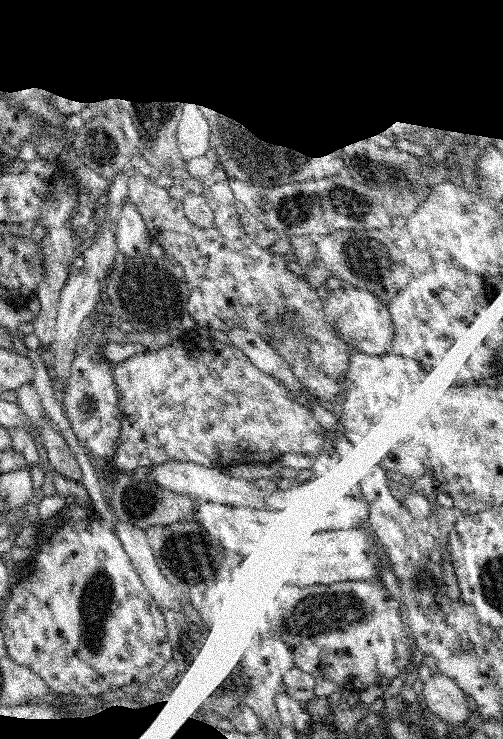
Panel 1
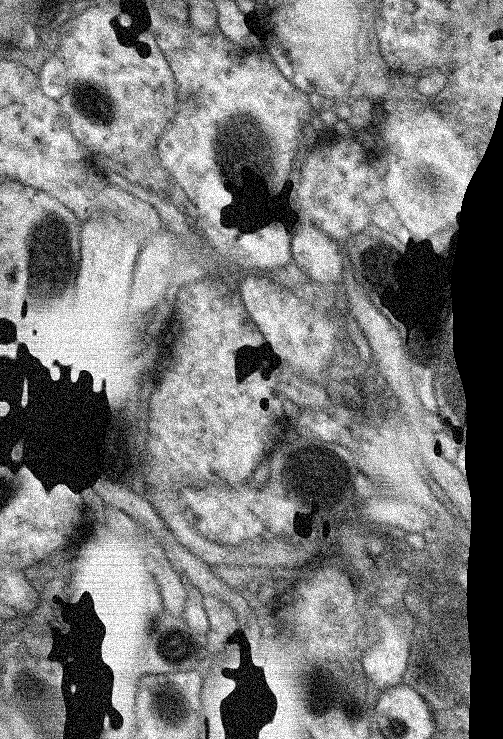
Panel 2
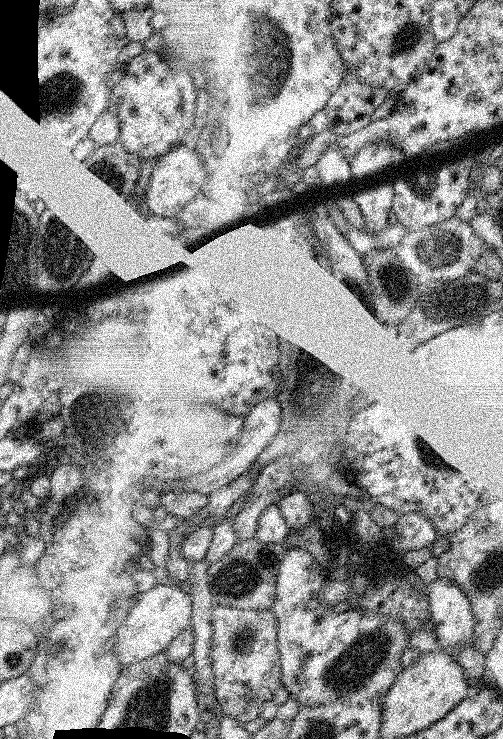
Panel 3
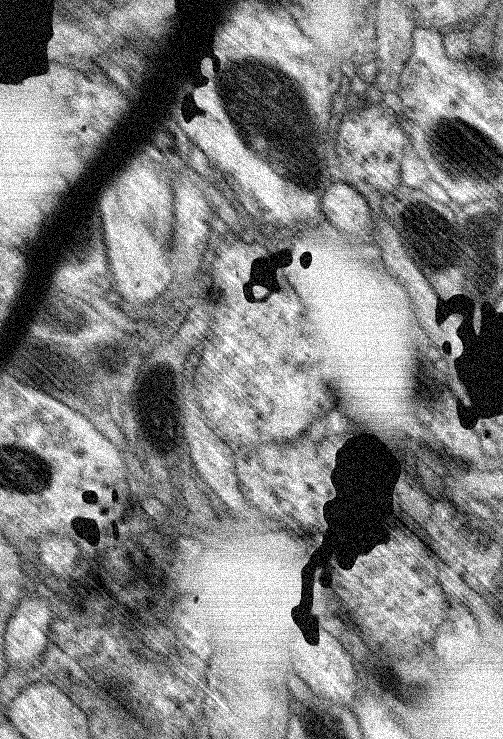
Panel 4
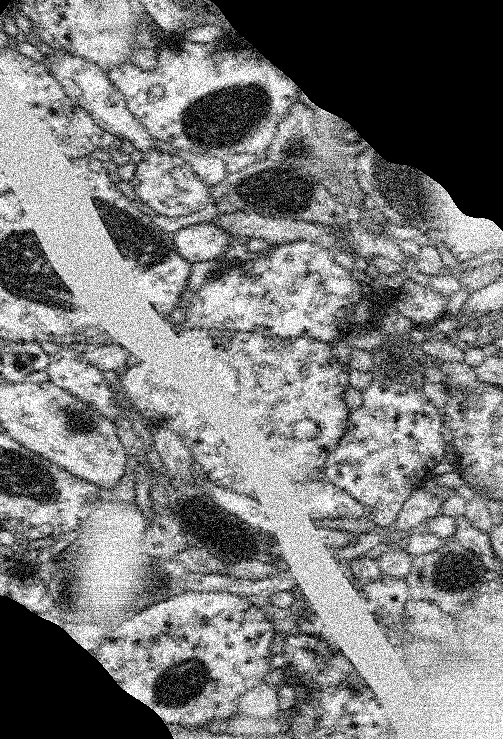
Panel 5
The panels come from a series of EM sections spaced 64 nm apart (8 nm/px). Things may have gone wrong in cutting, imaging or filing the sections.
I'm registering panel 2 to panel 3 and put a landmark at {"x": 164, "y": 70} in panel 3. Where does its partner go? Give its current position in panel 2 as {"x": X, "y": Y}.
{"x": 332, "y": 156}

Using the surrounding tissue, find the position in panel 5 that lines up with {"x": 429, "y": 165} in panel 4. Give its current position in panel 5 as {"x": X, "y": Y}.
{"x": 216, "y": 151}

